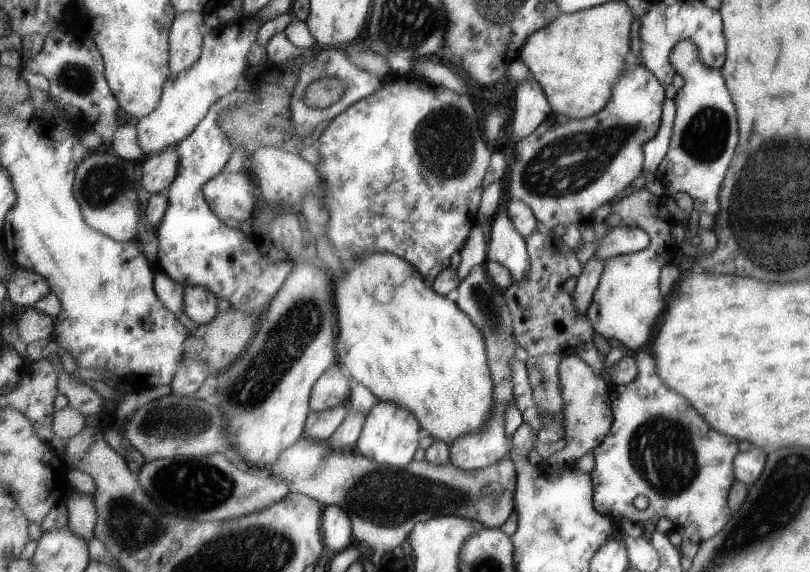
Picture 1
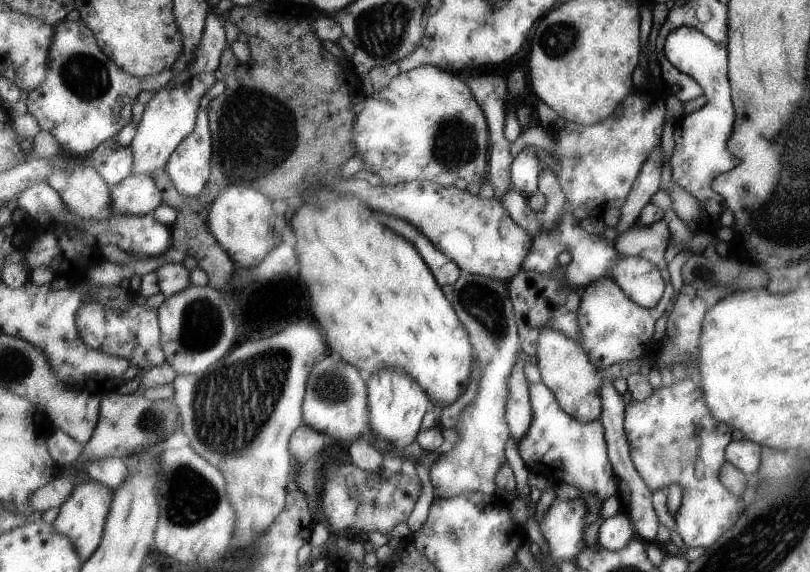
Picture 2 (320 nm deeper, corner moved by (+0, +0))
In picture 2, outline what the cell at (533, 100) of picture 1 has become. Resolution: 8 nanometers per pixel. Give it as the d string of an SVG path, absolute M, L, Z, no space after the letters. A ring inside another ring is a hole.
M527 146L518 153L512 164L514 188L531 196L540 190L540 176L543 164L539 161L535 146Z

